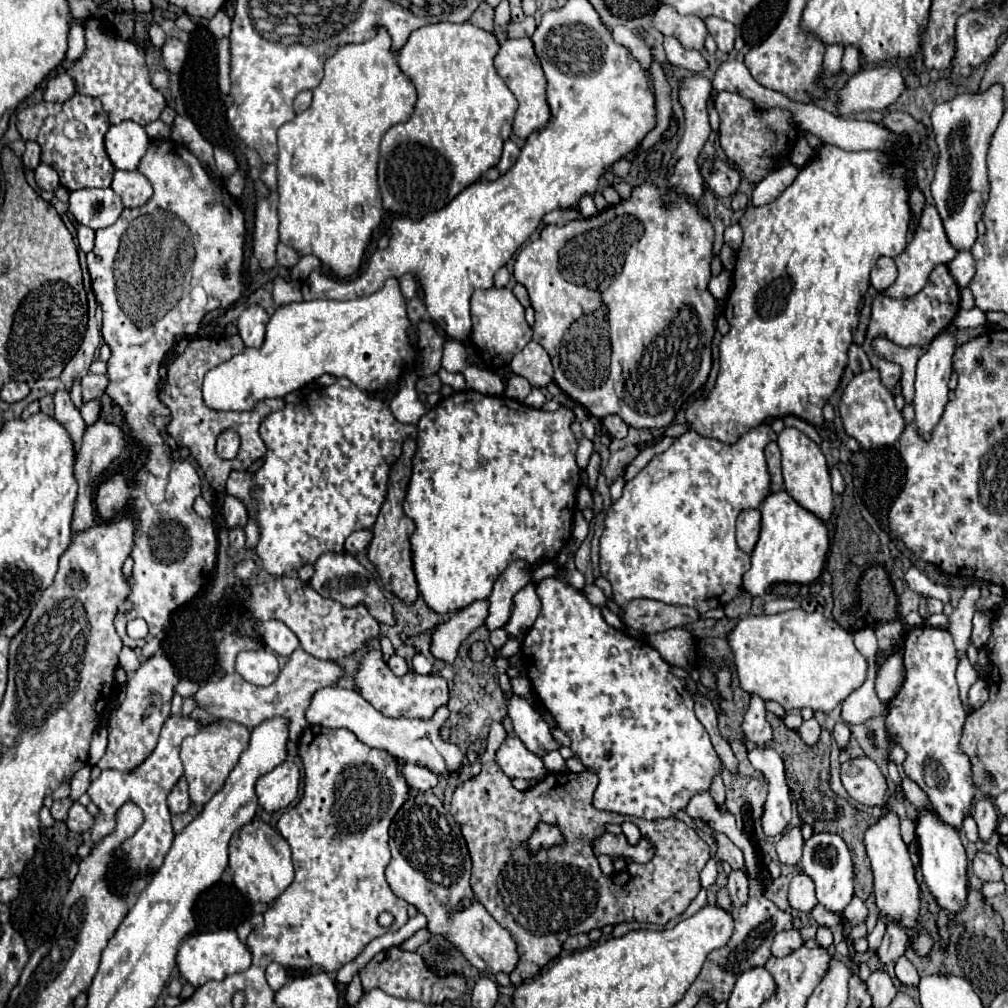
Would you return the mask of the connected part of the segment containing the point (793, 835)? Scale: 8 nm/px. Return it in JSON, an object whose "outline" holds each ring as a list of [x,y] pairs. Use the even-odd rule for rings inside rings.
{"outline":[[[789,828],[783,838],[777,842],[777,856],[781,864],[797,866],[803,852],[803,836],[801,828]]]}

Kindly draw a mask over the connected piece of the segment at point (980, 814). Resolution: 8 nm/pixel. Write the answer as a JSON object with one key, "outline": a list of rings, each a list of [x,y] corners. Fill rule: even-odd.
{"outline":[[[985,798],[981,802],[975,804],[975,814],[973,814],[977,828],[979,828],[979,840],[981,842],[989,842],[989,838],[995,834],[997,830],[997,814],[993,810],[993,804]]]}

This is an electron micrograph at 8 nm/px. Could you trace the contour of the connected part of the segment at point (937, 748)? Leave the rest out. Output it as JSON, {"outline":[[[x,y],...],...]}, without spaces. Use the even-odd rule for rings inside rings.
{"outline":[[[915,626],[905,636],[903,658],[905,682],[897,696],[889,702],[889,714],[885,718],[885,724],[895,744],[901,744],[907,750],[907,760],[903,762],[905,774],[913,782],[917,782],[919,788],[929,796],[941,820],[959,830],[965,816],[973,808],[975,786],[971,780],[969,760],[957,750],[967,714],[961,706],[959,686],[955,680],[959,658],[953,638],[943,628]],[[943,772],[947,774],[947,778],[943,778]],[[941,780],[943,788],[937,788],[941,786]]]}

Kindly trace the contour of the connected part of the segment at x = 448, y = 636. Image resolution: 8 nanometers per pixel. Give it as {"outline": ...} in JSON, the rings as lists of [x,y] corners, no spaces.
{"outline":[[[481,600],[481,602],[473,602],[465,610],[459,610],[447,622],[437,624],[431,634],[431,646],[429,646],[431,654],[437,660],[451,664],[457,658],[461,642],[475,628],[483,624],[485,616],[487,616],[487,600]]]}

